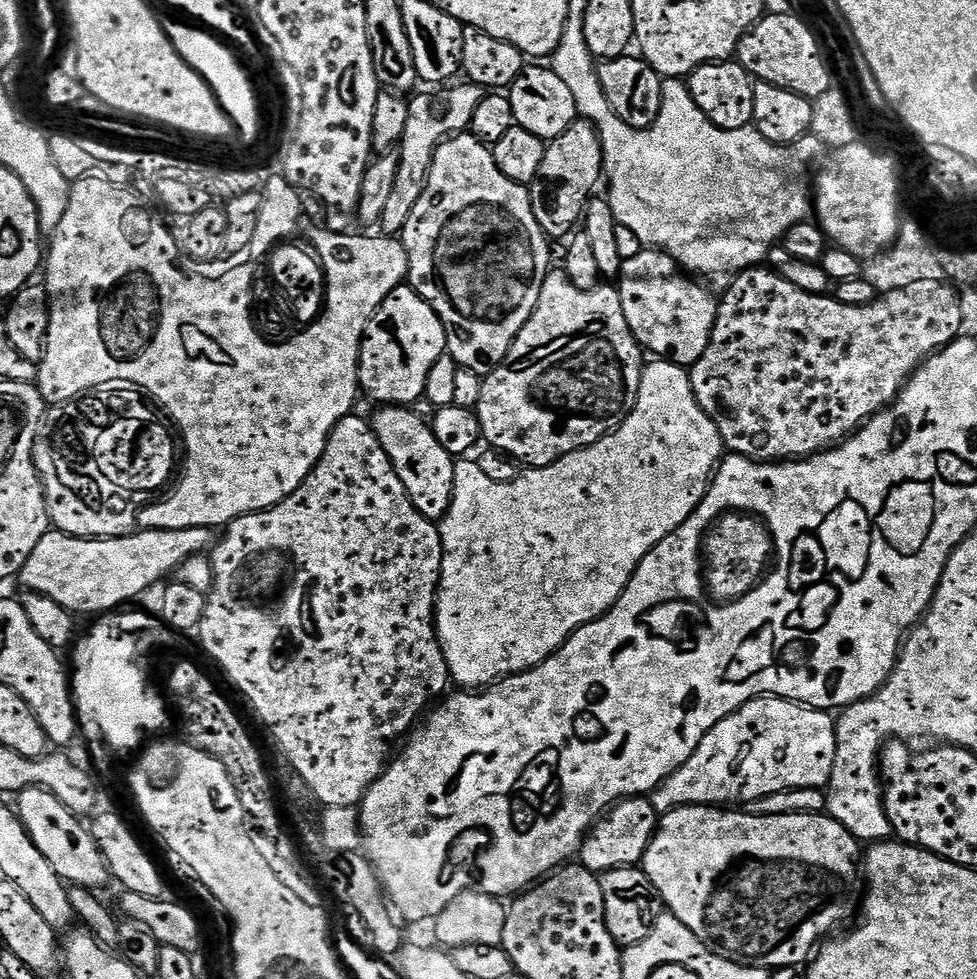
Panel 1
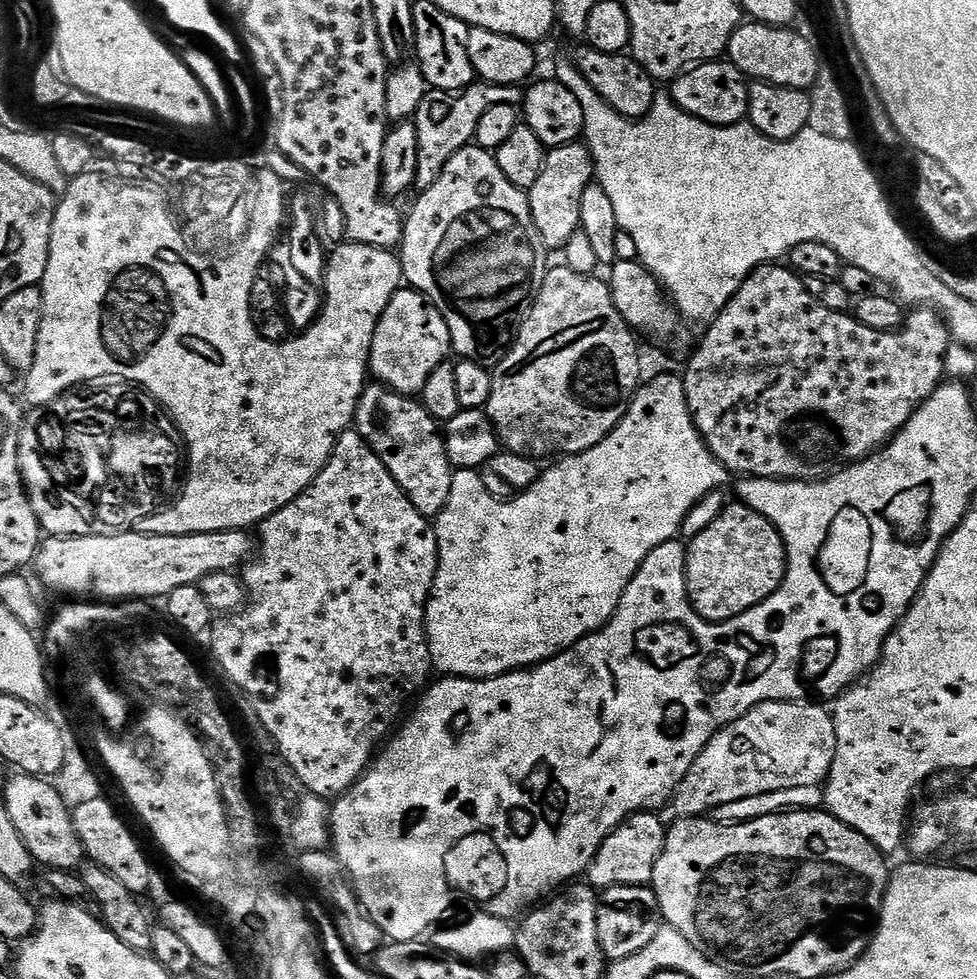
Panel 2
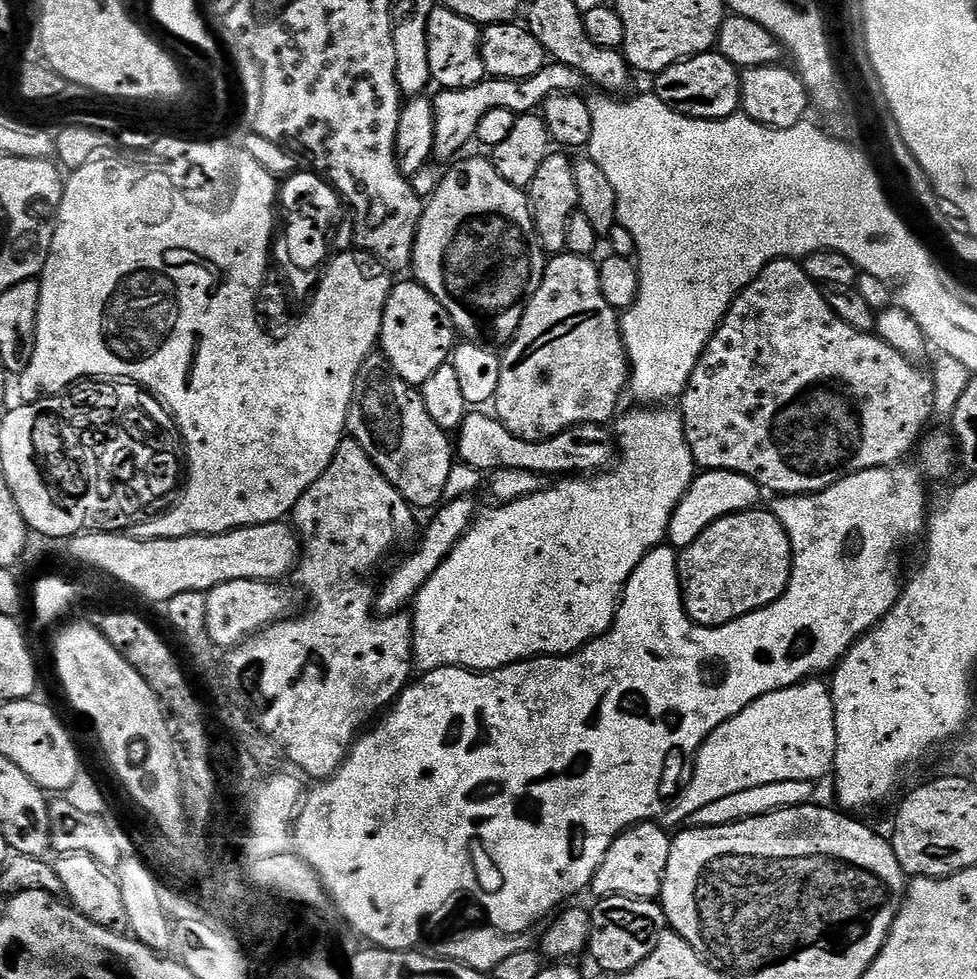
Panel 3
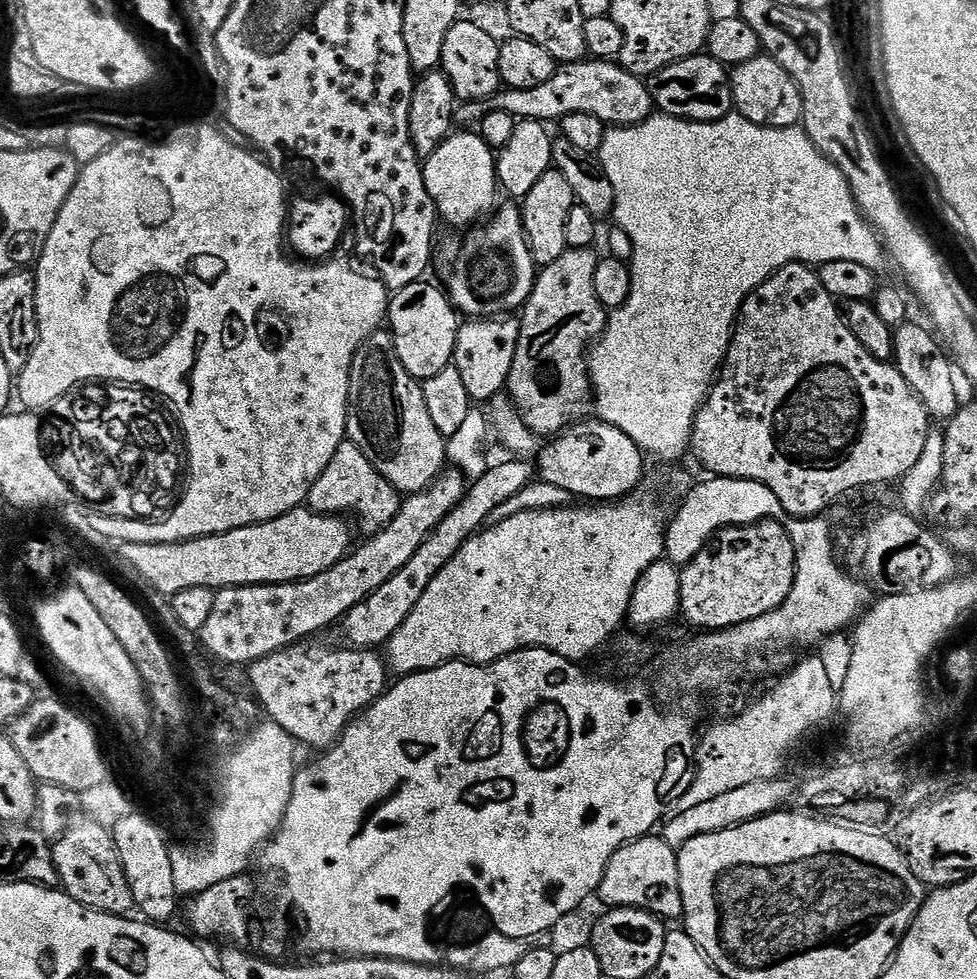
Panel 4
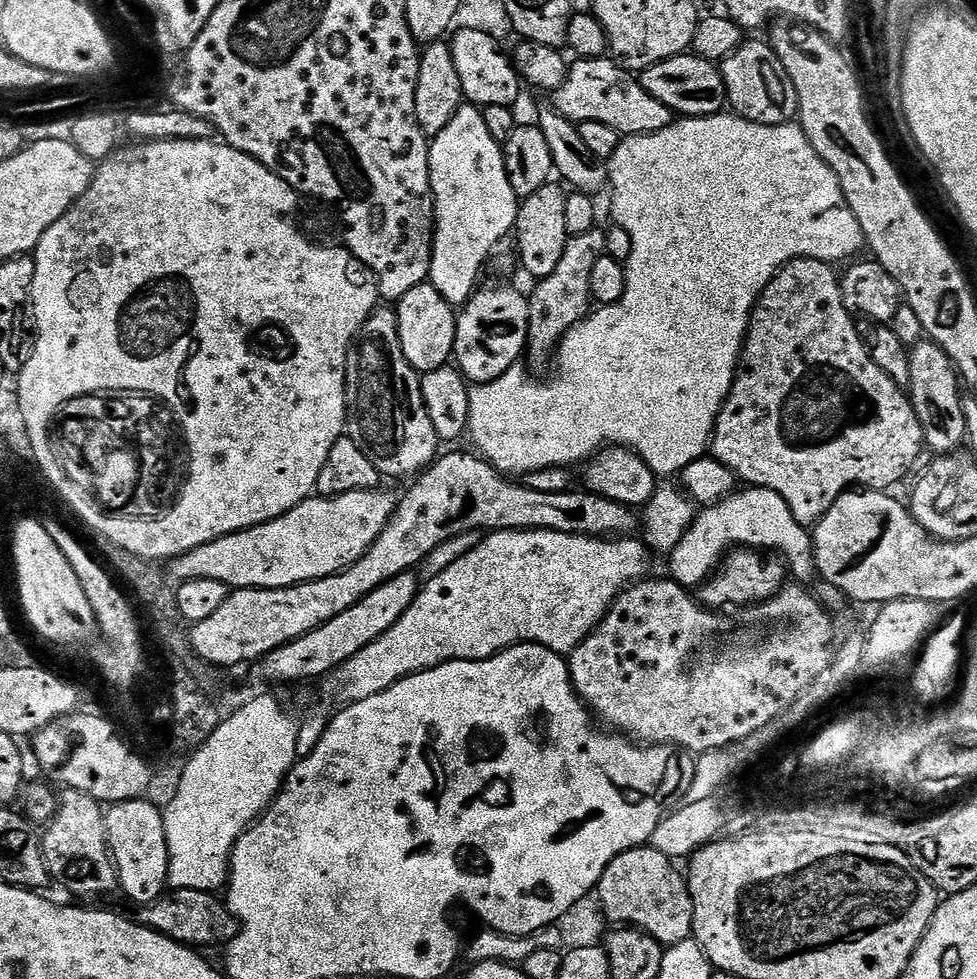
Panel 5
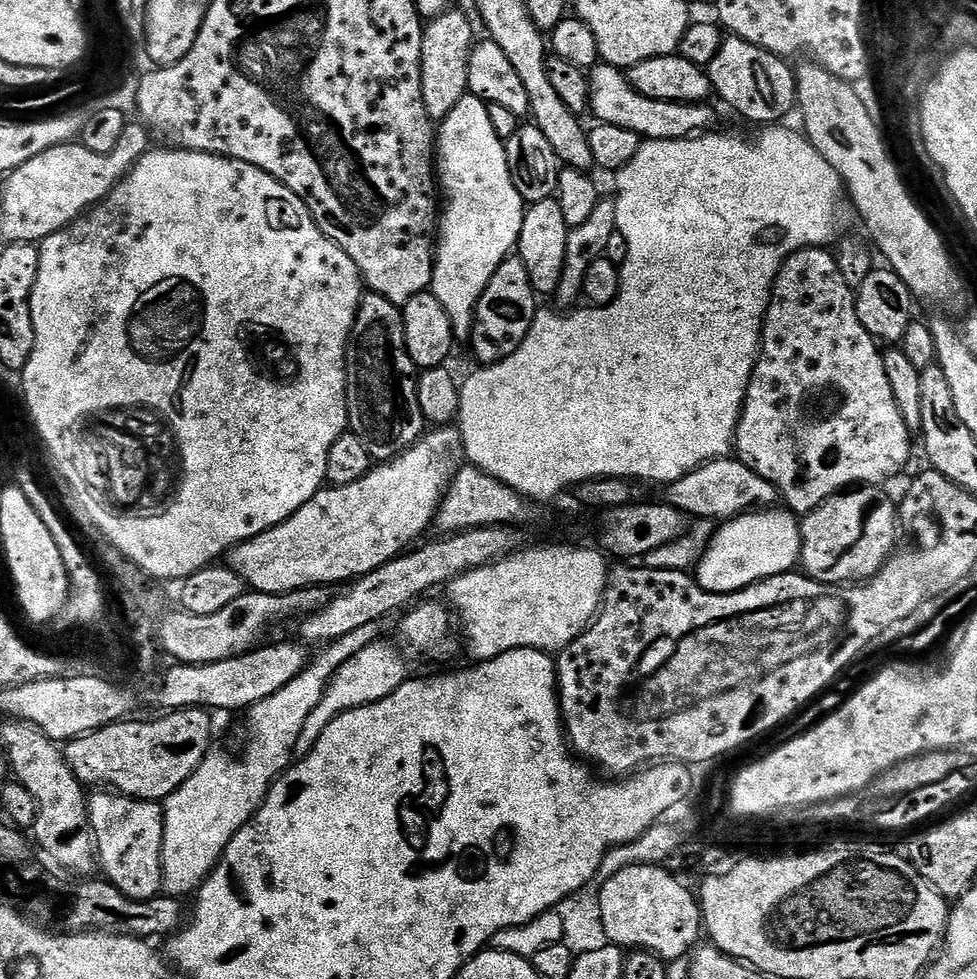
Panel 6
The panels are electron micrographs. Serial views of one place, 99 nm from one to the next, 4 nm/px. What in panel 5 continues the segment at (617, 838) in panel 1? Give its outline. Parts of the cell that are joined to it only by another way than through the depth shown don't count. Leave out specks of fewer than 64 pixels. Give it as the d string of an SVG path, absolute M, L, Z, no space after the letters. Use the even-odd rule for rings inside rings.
M651 846L631 848L618 854L618 858L614 858L610 866L606 866L598 885L598 903L605 919L616 926L639 928L641 932L650 934L659 944L665 946L693 939L694 902L690 898L685 873L681 869L679 872L675 866L677 865L672 858L659 853Z

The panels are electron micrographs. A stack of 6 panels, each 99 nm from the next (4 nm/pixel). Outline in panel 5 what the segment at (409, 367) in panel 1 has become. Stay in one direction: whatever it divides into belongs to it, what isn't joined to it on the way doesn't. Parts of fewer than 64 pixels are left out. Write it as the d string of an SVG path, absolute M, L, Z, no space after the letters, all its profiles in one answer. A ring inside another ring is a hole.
M425 282L414 286L414 290L402 294L395 305L398 322L398 338L402 342L402 354L406 354L406 362L423 374L430 370L445 367L453 359L454 342L456 341L457 309L438 294L436 287Z

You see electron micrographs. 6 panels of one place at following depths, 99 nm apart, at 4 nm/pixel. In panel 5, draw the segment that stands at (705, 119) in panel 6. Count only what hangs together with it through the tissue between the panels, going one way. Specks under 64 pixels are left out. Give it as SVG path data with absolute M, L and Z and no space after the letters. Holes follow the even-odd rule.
M611 58L603 60L571 61L566 82L557 92L551 93L551 107L562 118L574 125L582 122L602 122L620 133L621 137L654 134L674 122L674 114L658 98L650 98L639 79L625 68L619 68Z

